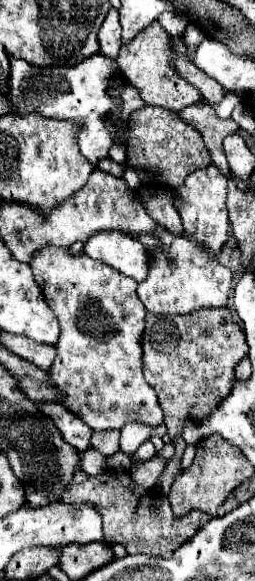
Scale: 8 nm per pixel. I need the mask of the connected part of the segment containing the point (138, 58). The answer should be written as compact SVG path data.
M154 20L142 32L138 32L128 44L124 44L120 48L116 62L118 62L124 78L138 90L138 94L142 96L142 100L146 104L166 106L170 110L180 112L186 106L200 102L202 94L190 82L186 82L174 68L174 62L172 62L174 46L170 42L172 42L172 36L158 24L158 20Z

